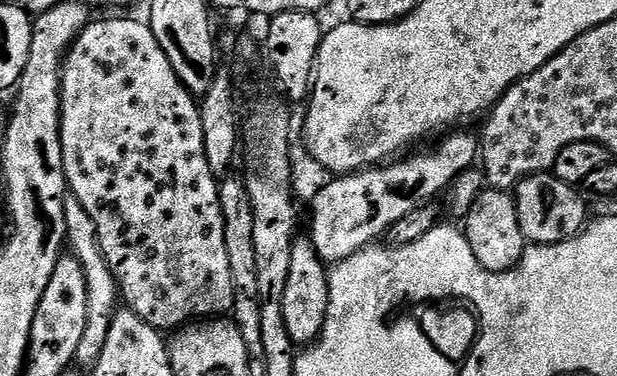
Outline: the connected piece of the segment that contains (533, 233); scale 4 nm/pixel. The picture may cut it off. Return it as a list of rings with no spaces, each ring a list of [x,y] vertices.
[[[554,172],[529,174],[515,186],[513,196],[517,207],[517,223],[521,223],[521,235],[524,242],[532,245],[552,245],[567,241],[582,233],[588,224],[588,198],[576,186],[561,183]]]

